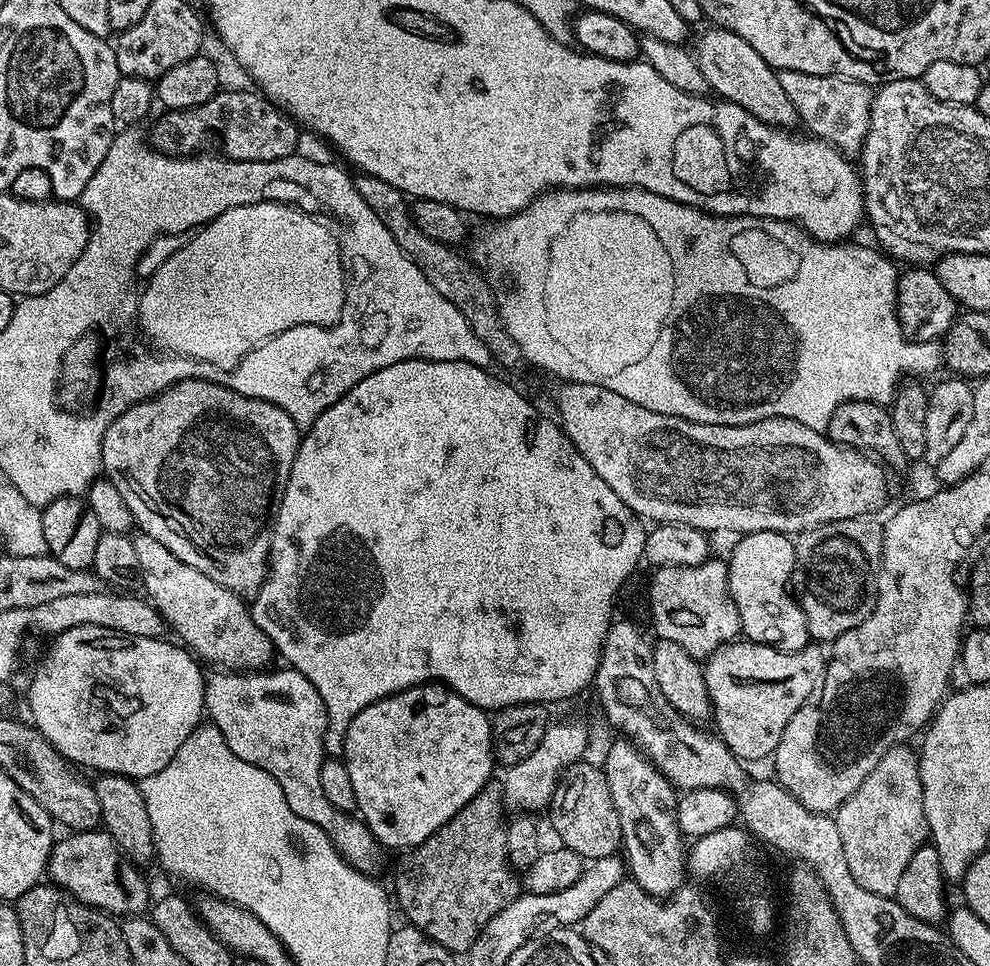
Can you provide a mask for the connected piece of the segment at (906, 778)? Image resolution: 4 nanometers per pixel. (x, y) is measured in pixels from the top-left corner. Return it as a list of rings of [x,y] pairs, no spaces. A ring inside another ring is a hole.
[[[897,746],[866,774],[866,782],[836,809],[834,819],[842,838],[842,850],[854,882],[879,896],[895,897],[906,862],[929,839],[928,823],[922,806],[920,762],[908,746]]]

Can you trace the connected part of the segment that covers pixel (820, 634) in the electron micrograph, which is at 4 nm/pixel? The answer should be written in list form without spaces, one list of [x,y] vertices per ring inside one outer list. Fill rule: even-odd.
[[[855,516],[849,520],[832,520],[828,524],[818,524],[814,528],[806,528],[795,537],[796,570],[794,588],[798,593],[800,609],[806,614],[808,635],[816,642],[837,640],[846,630],[854,630],[863,622],[872,610],[876,598],[876,574],[880,570],[882,542],[884,530],[881,521],[876,518]]]

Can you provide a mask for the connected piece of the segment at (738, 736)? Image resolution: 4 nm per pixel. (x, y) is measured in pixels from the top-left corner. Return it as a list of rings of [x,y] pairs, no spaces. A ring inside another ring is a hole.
[[[737,638],[707,657],[703,669],[712,699],[711,719],[716,720],[715,731],[737,760],[764,760],[775,753],[786,722],[813,699],[823,681],[826,652],[820,648],[819,643],[809,642],[797,652],[783,652]]]

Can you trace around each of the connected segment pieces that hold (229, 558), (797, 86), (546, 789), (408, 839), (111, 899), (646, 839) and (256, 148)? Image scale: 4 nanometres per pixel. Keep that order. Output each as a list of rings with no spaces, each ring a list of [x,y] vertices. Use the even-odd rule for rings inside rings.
[[[183,380],[154,398],[130,406],[122,415],[114,418],[114,422],[110,422],[102,438],[100,463],[103,475],[116,487],[118,494],[126,498],[126,506],[130,506],[135,527],[143,535],[158,538],[158,542],[162,542],[162,546],[166,546],[170,554],[182,558],[186,566],[194,566],[194,570],[202,570],[202,574],[206,574],[206,578],[214,578],[218,586],[226,586],[226,590],[236,592],[242,598],[255,598],[265,578],[268,577],[268,552],[272,548],[272,526],[280,499],[286,490],[286,482],[290,478],[290,466],[294,466],[294,458],[298,454],[301,439],[302,430],[294,422],[294,418],[286,414],[286,410],[265,400],[246,398],[246,394],[238,394],[227,384],[215,384],[205,380]]]
[[[786,70],[779,73],[782,90],[786,92],[790,102],[794,102],[794,110],[801,125],[805,124],[807,131],[815,139],[825,140],[833,144],[839,152],[849,158],[856,158],[863,153],[864,140],[867,138],[870,126],[870,106],[872,105],[873,89],[857,80],[848,80],[845,76],[819,76],[818,74],[802,74],[798,70]]]
[[[560,720],[549,723],[546,734],[542,734],[542,742],[538,747],[522,758],[522,762],[511,765],[502,776],[504,786],[504,806],[508,810],[523,810],[528,814],[537,814],[549,807],[552,795],[560,782],[560,777],[568,771],[572,764],[579,764],[584,759],[587,748],[589,729],[584,729],[576,720]],[[516,808],[516,809],[512,809]]]
[[[439,682],[419,684],[366,706],[366,710],[359,712],[354,718],[354,722],[350,722],[350,726],[342,734],[342,740],[344,740],[342,761],[346,770],[349,771],[350,786],[354,786],[354,798],[357,799],[355,811],[385,849],[407,850],[417,848],[422,842],[426,842],[426,838],[430,838],[430,834],[434,834],[443,824],[450,822],[450,818],[454,818],[454,814],[458,814],[462,810],[462,806],[466,806],[470,802],[470,798],[474,798],[474,794],[478,794],[478,790],[482,790],[482,786],[486,786],[494,776],[494,772],[492,772],[492,764],[494,765],[492,722],[489,713],[483,708],[466,702],[466,698],[462,698],[452,691],[447,684]]]
[[[106,830],[72,832],[65,840],[57,839],[48,859],[47,875],[57,888],[69,892],[75,900],[107,912],[113,918],[127,918],[147,913],[148,880],[141,869],[133,864],[112,840]]]
[[[626,738],[613,741],[603,769],[615,810],[618,812],[621,843],[630,878],[652,897],[669,899],[683,887],[687,873],[686,846],[684,848],[682,844],[684,835],[677,825],[676,818],[677,789],[657,770],[651,760]]]
[[[259,91],[217,92],[210,102],[188,108],[184,112],[165,111],[164,117],[150,132],[150,144],[166,156],[185,157],[204,154],[213,144],[215,151],[228,160],[270,162],[281,160],[297,151],[301,129],[295,120],[271,104]]]

